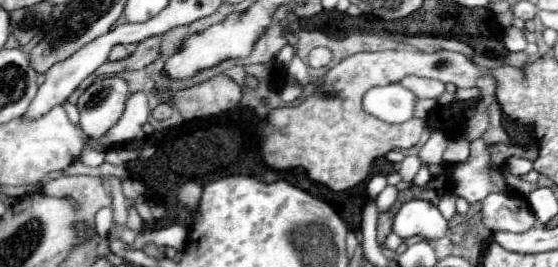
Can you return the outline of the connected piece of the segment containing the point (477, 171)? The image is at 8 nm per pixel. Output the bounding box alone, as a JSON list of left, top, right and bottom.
[454,139,532,203]

